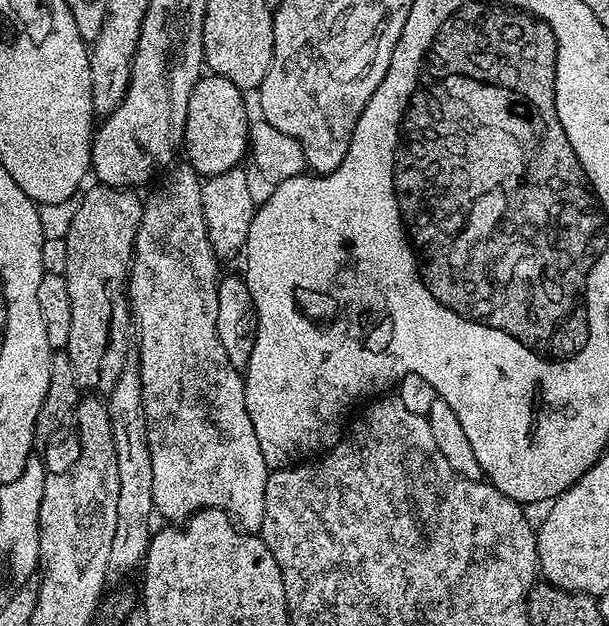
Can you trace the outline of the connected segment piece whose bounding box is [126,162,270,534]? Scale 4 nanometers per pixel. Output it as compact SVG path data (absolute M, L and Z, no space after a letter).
M176 162L159 177L160 185L143 201L144 209L136 235L136 246L132 254L132 266L128 273L126 291L133 317L140 319L140 377L142 378L142 398L148 419L148 449L150 462L154 465L154 509L165 516L168 522L183 522L204 508L217 508L226 513L229 520L241 532L259 533L262 518L266 510L266 482L270 469L262 458L262 449L258 447L258 434L254 434L254 422L246 410L244 397L244 377L241 369L230 366L222 342L218 342L218 257L208 238L202 210L202 178L187 162Z

